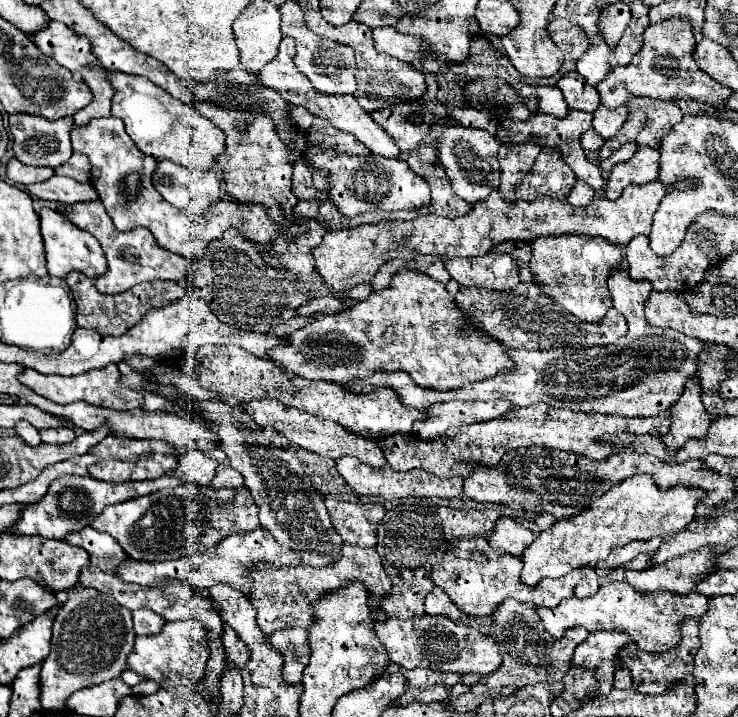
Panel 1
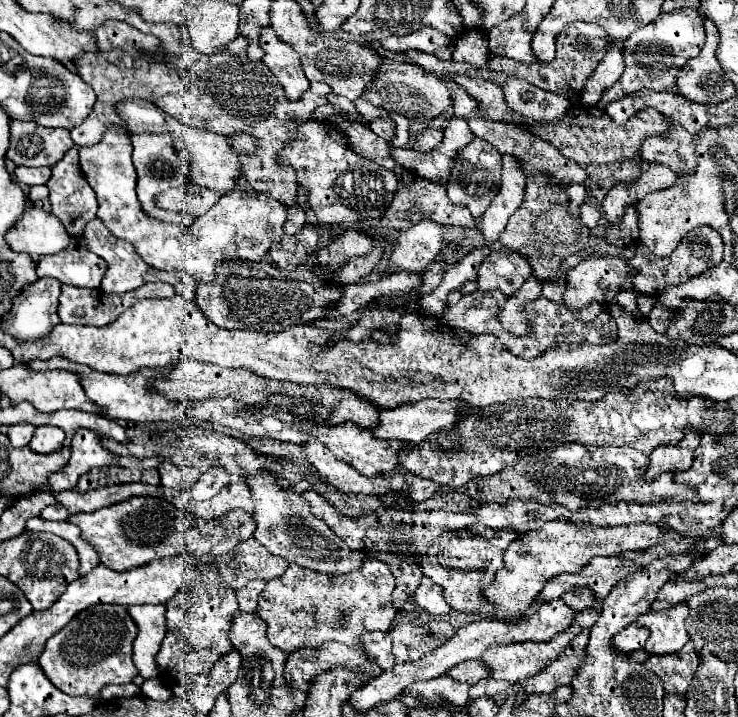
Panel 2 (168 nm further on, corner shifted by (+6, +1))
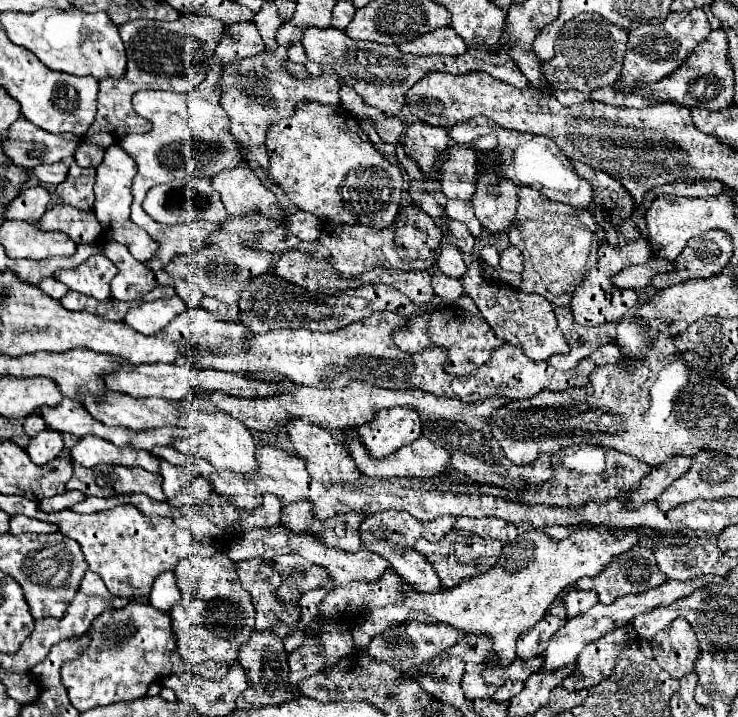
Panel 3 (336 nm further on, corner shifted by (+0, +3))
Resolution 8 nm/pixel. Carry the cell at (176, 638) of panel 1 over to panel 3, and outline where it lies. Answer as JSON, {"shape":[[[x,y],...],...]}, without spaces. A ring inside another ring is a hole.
{"shape":[[[223,553],[215,557],[191,555],[179,563],[175,575],[179,579],[181,599],[169,615],[171,627],[175,621],[173,633],[183,661],[187,665],[203,661],[231,665],[237,661],[239,647],[255,629],[255,609],[249,593],[239,585],[239,577],[235,577],[235,563],[229,557],[223,557]]]}

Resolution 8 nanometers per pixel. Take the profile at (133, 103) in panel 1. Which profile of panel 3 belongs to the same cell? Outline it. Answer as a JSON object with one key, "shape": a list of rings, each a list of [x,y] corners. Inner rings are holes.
{"shape":[[[241,161],[237,167],[219,171],[211,177],[211,183],[219,191],[229,215],[245,215],[249,211],[269,213],[275,217],[285,215],[277,205],[273,191],[261,183],[261,179],[245,161]]]}

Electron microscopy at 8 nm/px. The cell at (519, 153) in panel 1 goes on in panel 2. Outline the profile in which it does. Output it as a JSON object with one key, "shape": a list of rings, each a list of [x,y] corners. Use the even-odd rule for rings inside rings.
{"shape":[[[503,155],[503,179],[497,199],[493,199],[489,211],[477,219],[477,229],[485,239],[485,245],[495,245],[503,233],[509,217],[519,209],[525,195],[525,175],[521,175],[517,163]]]}

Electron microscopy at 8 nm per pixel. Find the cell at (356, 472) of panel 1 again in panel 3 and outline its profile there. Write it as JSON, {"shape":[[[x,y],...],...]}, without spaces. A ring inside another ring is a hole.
{"shape":[[[305,419],[289,421],[287,433],[291,437],[291,443],[293,443],[297,455],[305,459],[307,471],[309,471],[309,475],[313,479],[319,479],[319,481],[325,481],[325,483],[357,483],[359,481],[361,473],[359,473],[355,461],[343,449],[341,441],[333,433],[329,433],[329,431],[313,425],[313,423],[305,421]]]}

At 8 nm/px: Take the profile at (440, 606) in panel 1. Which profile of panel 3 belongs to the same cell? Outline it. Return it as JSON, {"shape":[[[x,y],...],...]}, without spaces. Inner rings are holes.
{"shape":[[[381,541],[381,543],[361,543],[361,547],[383,555],[393,565],[393,569],[397,569],[397,573],[413,589],[417,589],[417,593],[435,593],[435,591],[441,589],[441,581],[439,581],[437,573],[415,549],[403,549],[401,553],[397,553],[397,549],[395,547],[389,549],[389,545],[385,541]]]}

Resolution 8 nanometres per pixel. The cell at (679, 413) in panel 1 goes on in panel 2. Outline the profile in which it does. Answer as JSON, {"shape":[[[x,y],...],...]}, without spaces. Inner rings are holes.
{"shape":[[[685,431],[685,439],[677,447],[657,447],[649,455],[649,467],[645,481],[653,481],[661,473],[687,471],[693,465],[693,451],[699,447],[699,435],[695,431]]]}

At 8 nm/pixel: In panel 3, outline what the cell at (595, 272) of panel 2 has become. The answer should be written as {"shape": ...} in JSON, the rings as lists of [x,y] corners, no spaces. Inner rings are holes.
{"shape":[[[651,257],[651,261],[643,263],[643,265],[629,265],[621,269],[615,277],[611,277],[611,283],[619,289],[639,289],[649,285],[651,277],[657,273],[665,273],[671,271],[673,263],[661,257]]]}

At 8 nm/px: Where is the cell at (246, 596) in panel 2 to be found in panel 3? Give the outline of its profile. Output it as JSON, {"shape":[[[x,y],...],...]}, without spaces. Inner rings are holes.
{"shape":[[[245,559],[237,565],[237,575],[243,585],[251,593],[251,601],[255,605],[255,628],[258,631],[271,629],[273,623],[283,621],[287,625],[299,621],[301,609],[291,601],[277,601],[275,591],[281,585],[279,573],[271,569],[263,559]]]}

